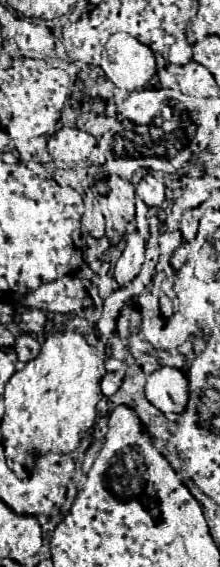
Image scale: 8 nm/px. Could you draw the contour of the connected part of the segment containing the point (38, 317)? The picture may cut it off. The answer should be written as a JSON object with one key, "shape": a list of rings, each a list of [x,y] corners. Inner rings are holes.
{"shape":[[[26,310],[26,312],[22,314],[22,322],[26,324],[28,330],[36,332],[36,330],[40,330],[40,328],[44,326],[44,322],[46,322],[46,312],[40,312],[40,310]]]}

